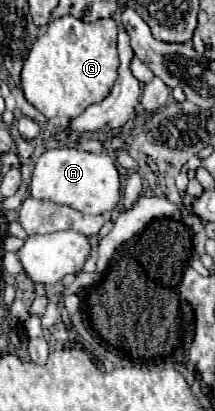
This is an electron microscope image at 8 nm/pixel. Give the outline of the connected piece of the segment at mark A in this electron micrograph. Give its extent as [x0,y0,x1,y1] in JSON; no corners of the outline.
[29,147,121,215]

